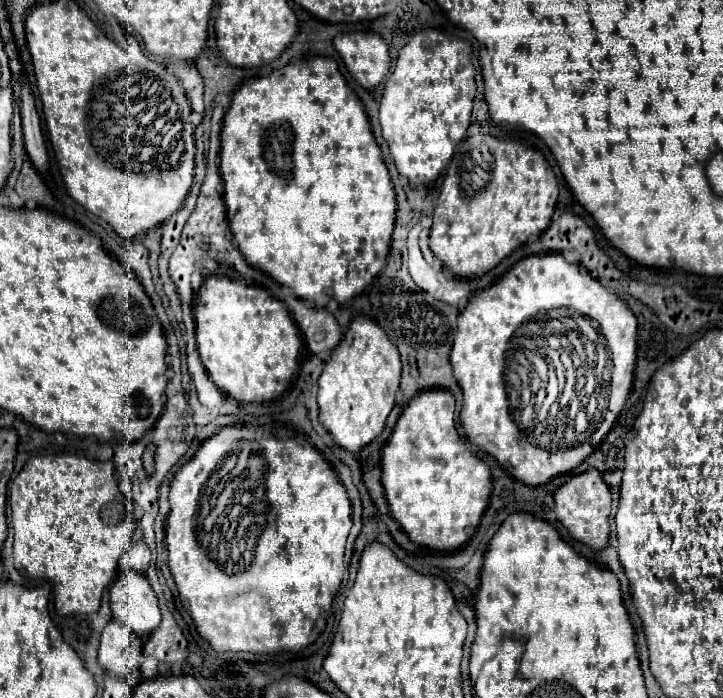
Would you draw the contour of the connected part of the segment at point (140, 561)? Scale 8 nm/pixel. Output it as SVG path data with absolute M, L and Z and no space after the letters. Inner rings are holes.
M138 540L138 542L132 542L130 548L124 552L118 568L120 571L124 568L134 568L138 572L144 572L148 568L148 562L150 562L150 548L144 540Z

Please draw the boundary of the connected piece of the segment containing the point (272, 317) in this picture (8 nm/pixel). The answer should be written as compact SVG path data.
M210 276L202 284L194 314L196 314L196 340L200 358L210 378L224 394L232 396L240 404L264 404L282 398L282 394L290 388L292 380L296 378L300 366L298 356L302 342L298 328L292 324L280 300L270 296L264 288L246 286L242 280Z

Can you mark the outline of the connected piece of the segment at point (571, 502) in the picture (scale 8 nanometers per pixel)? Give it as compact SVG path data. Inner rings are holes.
M594 468L572 476L554 494L554 512L562 526L572 534L572 538L586 544L592 550L604 550L608 546L610 504L612 504L610 488L604 484L602 476Z

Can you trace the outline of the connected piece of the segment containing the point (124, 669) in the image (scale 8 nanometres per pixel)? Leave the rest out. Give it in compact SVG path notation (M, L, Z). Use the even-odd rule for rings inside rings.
M112 618L102 630L98 660L106 672L118 678L126 678L130 670L140 668L144 662L142 640L136 638L136 634L132 634L124 622L116 622Z

